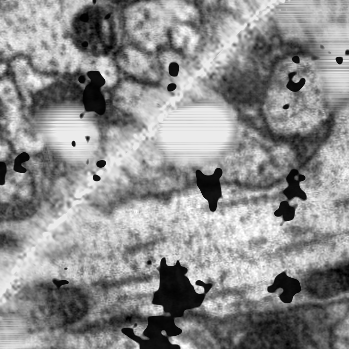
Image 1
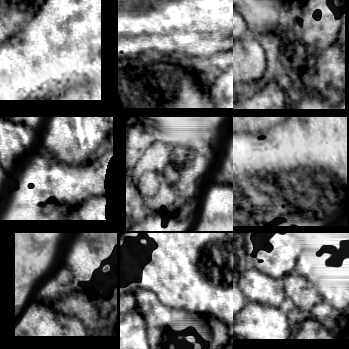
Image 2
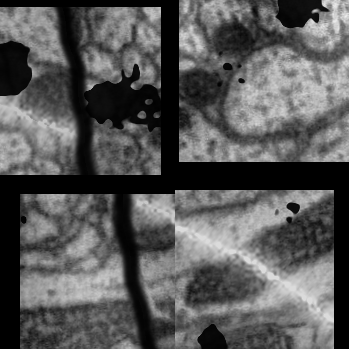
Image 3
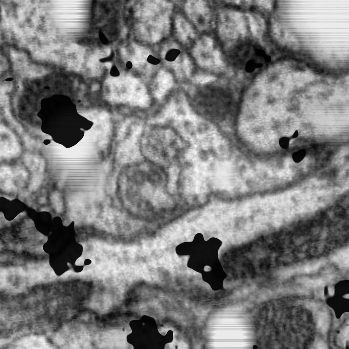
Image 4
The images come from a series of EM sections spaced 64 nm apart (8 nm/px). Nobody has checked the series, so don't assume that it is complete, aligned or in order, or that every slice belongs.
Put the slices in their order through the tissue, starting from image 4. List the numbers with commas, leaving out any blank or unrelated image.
4, 3, 2, 1

